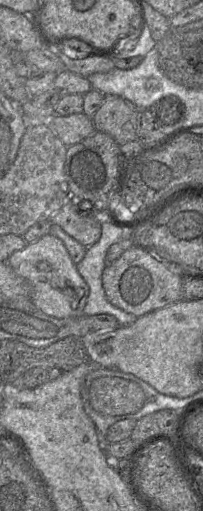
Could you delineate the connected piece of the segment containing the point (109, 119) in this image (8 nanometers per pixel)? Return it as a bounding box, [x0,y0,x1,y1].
[91,95,140,146]

